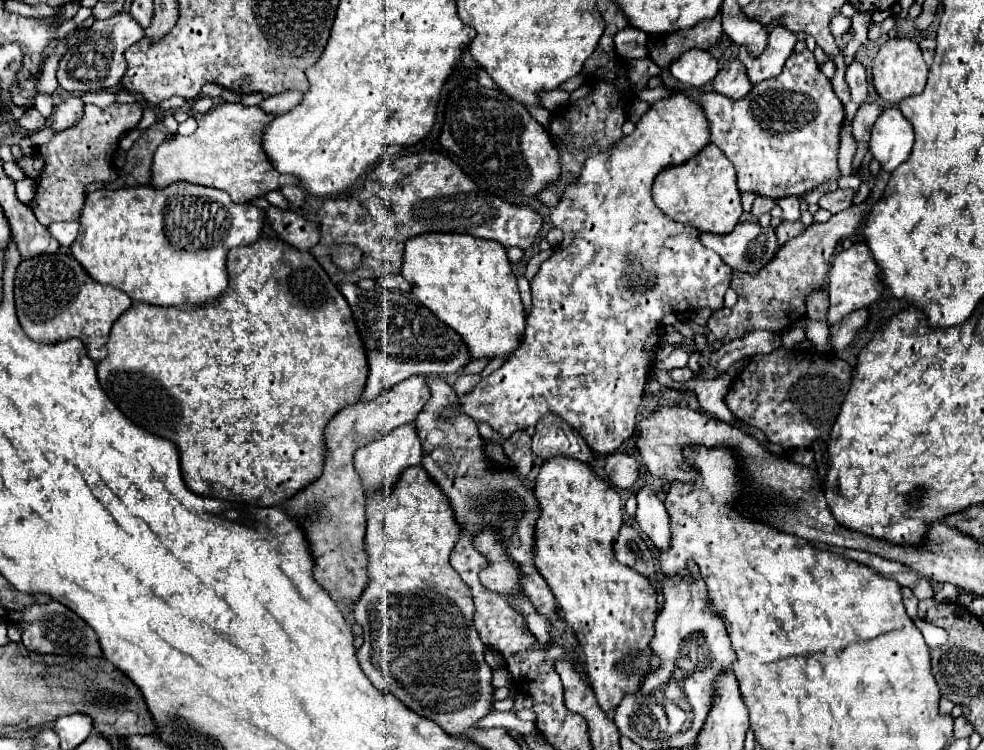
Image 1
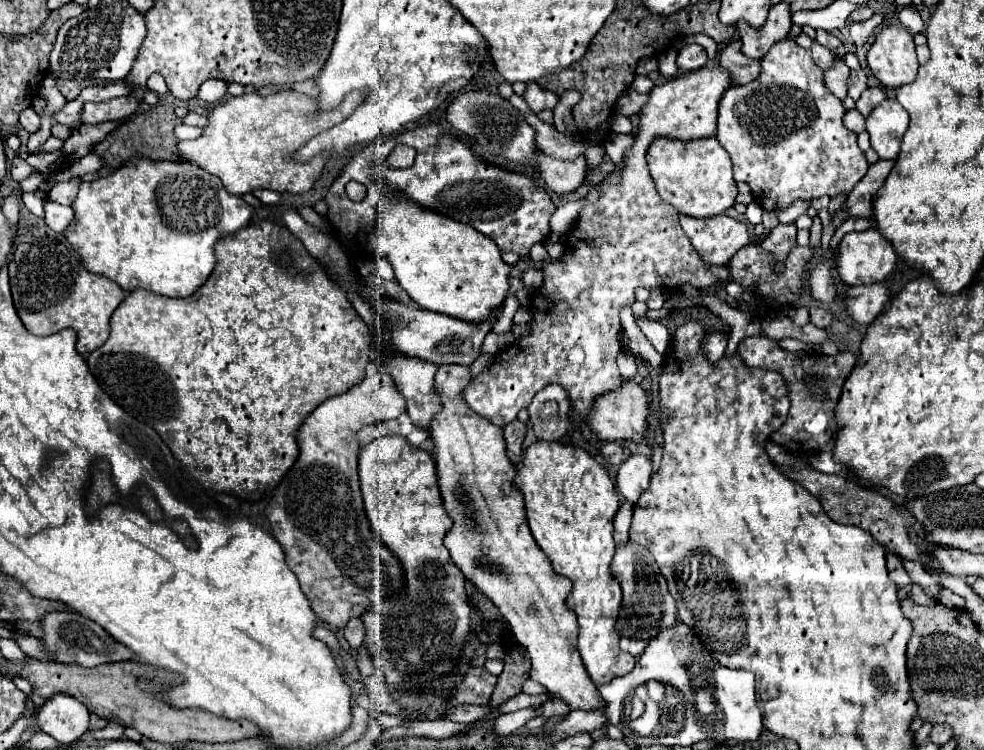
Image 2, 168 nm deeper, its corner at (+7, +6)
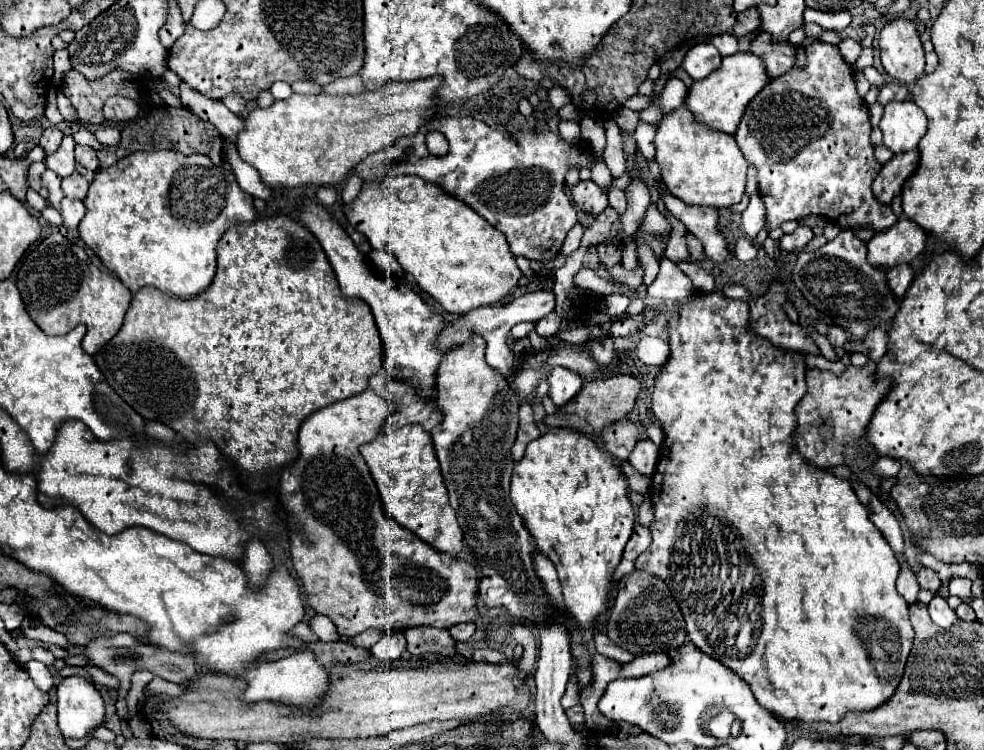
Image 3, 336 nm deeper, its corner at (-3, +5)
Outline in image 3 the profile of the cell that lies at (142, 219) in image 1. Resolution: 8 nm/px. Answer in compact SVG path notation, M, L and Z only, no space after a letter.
M156 151L156 153L134 153L134 155L128 155L124 159L120 159L118 163L114 163L112 167L108 169L98 169L96 175L94 175L94 181L90 183L90 189L88 189L88 195L84 199L84 205L86 205L86 215L84 219L80 221L78 225L78 231L80 231L80 239L102 259L102 263L118 275L118 279L132 291L136 293L140 287L144 285L152 285L156 289L160 289L162 293L168 293L168 295L174 295L174 297L194 297L202 291L208 289L208 285L212 283L214 279L214 273L216 273L216 245L220 241L220 237L224 235L224 231L234 225L234 223L244 223L244 221L254 221L254 205L252 205L252 197L246 195L240 187L238 187L238 181L234 177L232 171L228 169L222 169L218 165L214 165L210 161L210 157L206 155L200 155L200 153L194 153L194 155L184 155L184 153L178 153L178 151Z

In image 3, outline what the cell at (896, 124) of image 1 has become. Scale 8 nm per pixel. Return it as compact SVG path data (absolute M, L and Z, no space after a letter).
M890 101L884 105L880 129L892 153L912 151L926 135L926 115L914 101Z

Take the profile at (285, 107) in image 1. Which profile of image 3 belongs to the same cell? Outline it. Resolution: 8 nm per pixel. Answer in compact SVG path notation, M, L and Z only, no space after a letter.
M358 75L354 77L346 77L346 79L338 79L338 81L332 81L324 87L326 93L330 95L356 95L356 93L364 93L366 87L362 83L362 79Z

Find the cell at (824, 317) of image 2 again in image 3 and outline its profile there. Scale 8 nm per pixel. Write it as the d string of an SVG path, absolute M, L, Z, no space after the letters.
M830 327L828 329L828 341L832 343L832 347L842 349L846 343L846 331L842 331L842 327Z

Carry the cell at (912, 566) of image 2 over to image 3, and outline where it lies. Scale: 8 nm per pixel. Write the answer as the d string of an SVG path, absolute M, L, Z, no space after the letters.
M922 567L922 569L920 569L918 581L920 581L920 587L926 587L926 589L936 591L936 593L938 593L940 587L942 587L942 581L940 581L940 577L936 575L936 571L932 571L932 569L928 569L928 567Z

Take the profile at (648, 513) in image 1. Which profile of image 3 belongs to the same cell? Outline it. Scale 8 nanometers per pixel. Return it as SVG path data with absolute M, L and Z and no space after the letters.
M640 439L634 445L628 463L640 473L654 473L658 463L658 447L650 439Z

